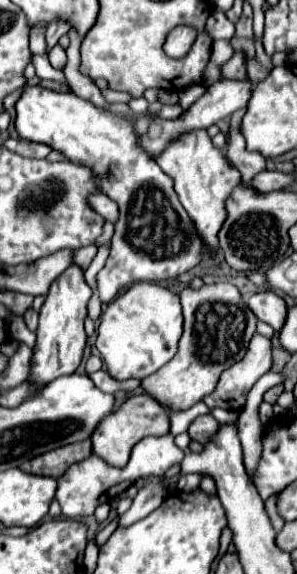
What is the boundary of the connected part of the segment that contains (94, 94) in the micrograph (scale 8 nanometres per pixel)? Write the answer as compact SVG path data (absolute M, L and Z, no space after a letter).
M74 29L68 31L68 37L70 37L70 49L66 51L66 53L68 53L68 63L66 63L66 67L64 67L64 75L66 75L72 91L74 91L78 97L84 97L84 99L92 101L92 103L98 105L98 107L106 107L106 109L112 109L114 113L122 113L122 115L132 117L134 113L128 109L128 105L124 105L124 103L114 103L114 105L106 103L104 97L102 97L102 93L100 93L100 89L94 85L94 81L88 79L86 75L82 75L82 73L78 71L78 61L80 61L80 51L78 51L78 49L80 49L80 37L78 37L78 33L76 33Z

